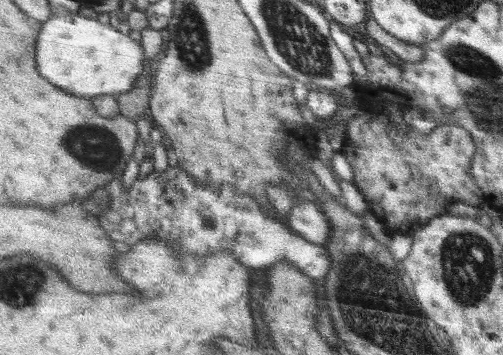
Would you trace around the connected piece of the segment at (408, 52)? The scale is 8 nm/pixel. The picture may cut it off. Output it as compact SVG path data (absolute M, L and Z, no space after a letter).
M371 16L364 23L368 34L374 38L380 45L392 50L394 55L400 58L402 62L415 64L425 58L425 53L421 46L407 44L404 40L392 36L386 32Z

